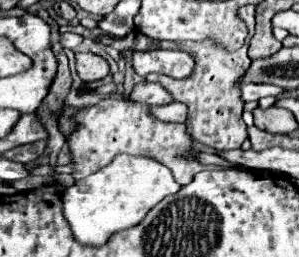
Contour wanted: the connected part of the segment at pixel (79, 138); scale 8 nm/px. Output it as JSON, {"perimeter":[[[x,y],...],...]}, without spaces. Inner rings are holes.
{"perimeter":[[[147,81],[139,83],[131,93],[131,101],[133,103],[127,103],[123,99],[119,99],[119,101],[109,99],[109,101],[101,101],[97,105],[85,107],[77,113],[77,129],[69,137],[73,165],[75,165],[75,171],[73,171],[75,181],[109,165],[111,159],[119,153],[145,155],[145,157],[153,157],[153,159],[161,161],[163,165],[167,165],[173,171],[173,177],[179,185],[187,185],[195,177],[195,173],[207,169],[201,163],[185,161],[179,157],[181,153],[193,149],[191,147],[193,139],[187,135],[183,123],[163,123],[149,115],[149,111],[147,111],[149,105],[161,105],[161,103],[173,101],[173,97],[159,83],[147,83]]]}

